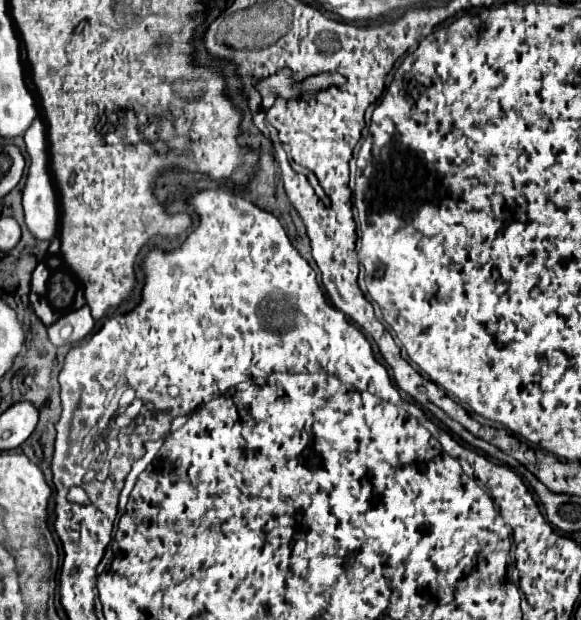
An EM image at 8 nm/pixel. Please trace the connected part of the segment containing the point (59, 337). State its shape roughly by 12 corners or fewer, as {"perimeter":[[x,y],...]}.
{"perimeter":[[90,306],[66,312],[48,336],[56,346],[74,344],[94,328]]}

